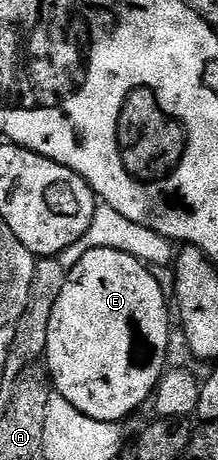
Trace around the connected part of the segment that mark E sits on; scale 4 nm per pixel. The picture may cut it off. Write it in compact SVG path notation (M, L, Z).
M110 247L91 249L87 253L83 253L83 257L79 262L68 268L63 293L59 293L59 297L53 306L53 312L47 317L49 328L43 332L45 341L43 359L47 364L52 386L55 388L56 394L63 396L67 401L71 401L71 405L75 405L75 409L79 409L79 413L87 413L87 417L95 417L95 421L107 421L108 423L125 421L125 418L132 411L139 410L148 399L150 402L151 396L157 390L157 384L165 376L167 370L165 362L169 359L169 307L171 311L171 303L170 300L169 303L165 300L165 291L161 288L160 281L149 271L152 270L146 264L140 263L136 255L128 255Z

